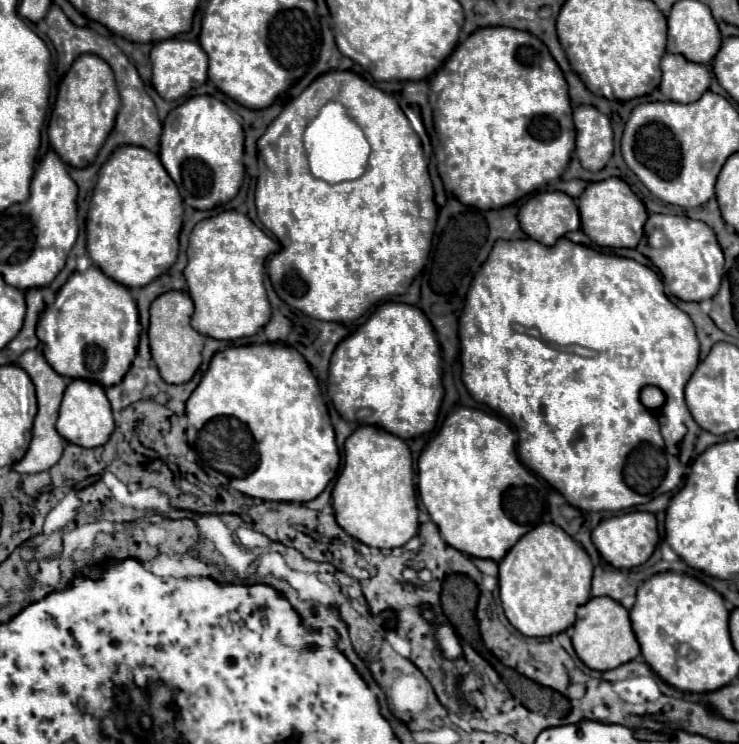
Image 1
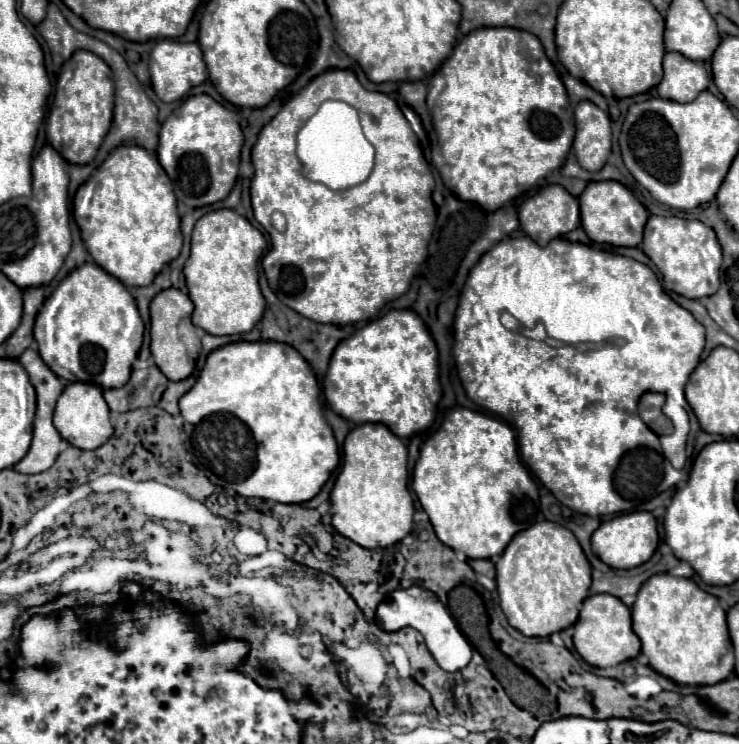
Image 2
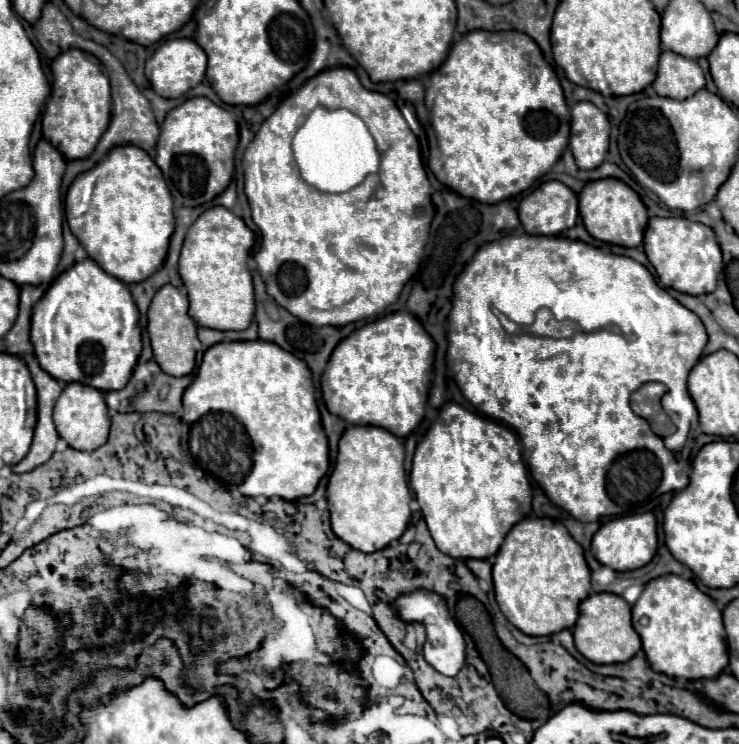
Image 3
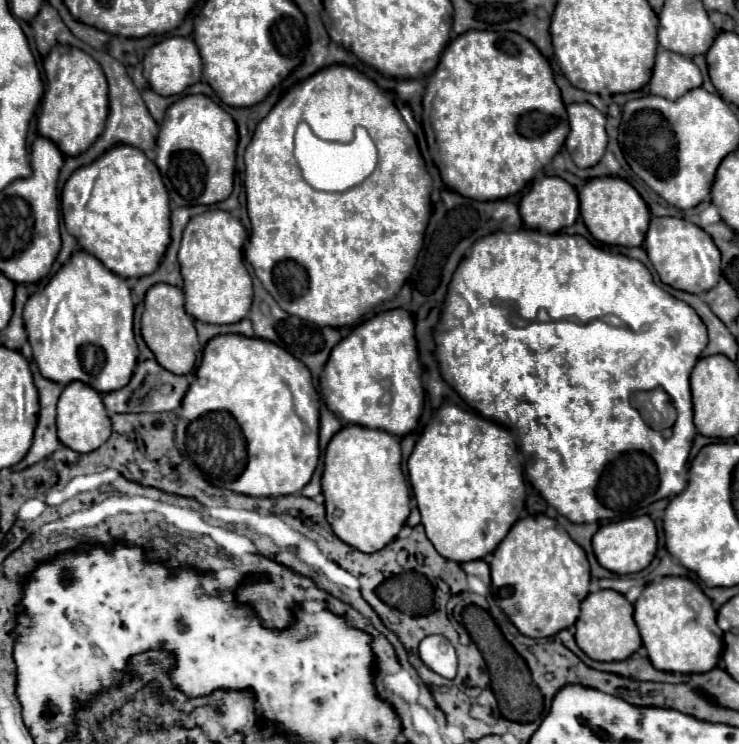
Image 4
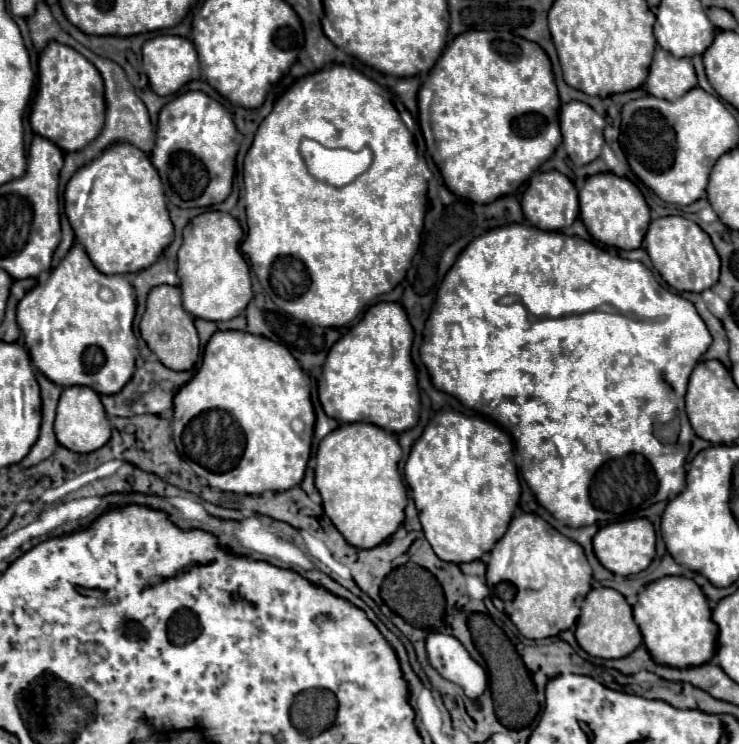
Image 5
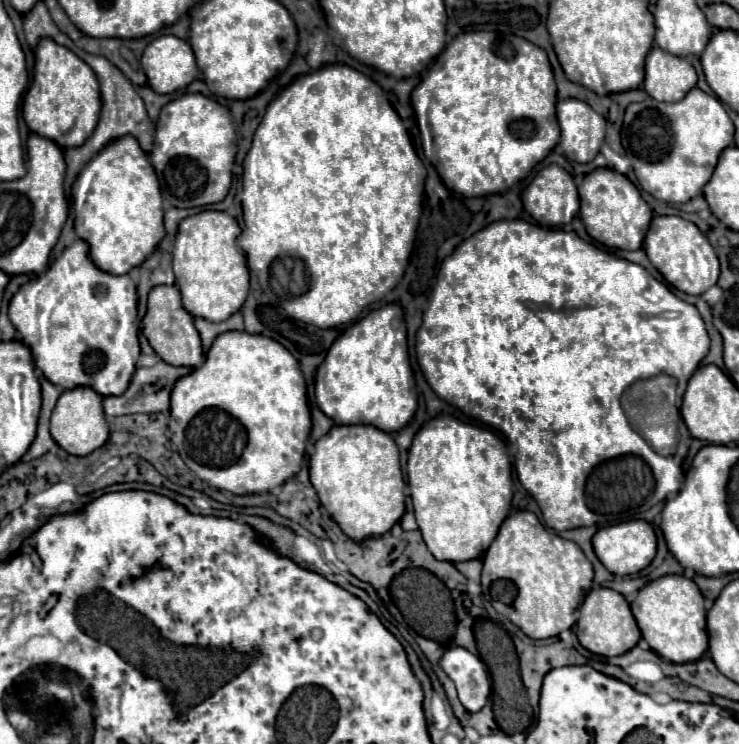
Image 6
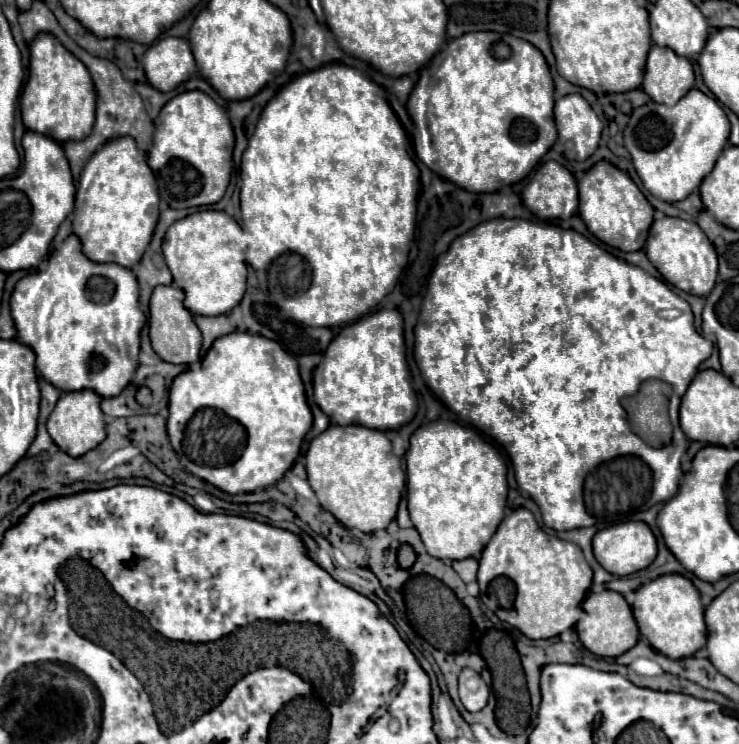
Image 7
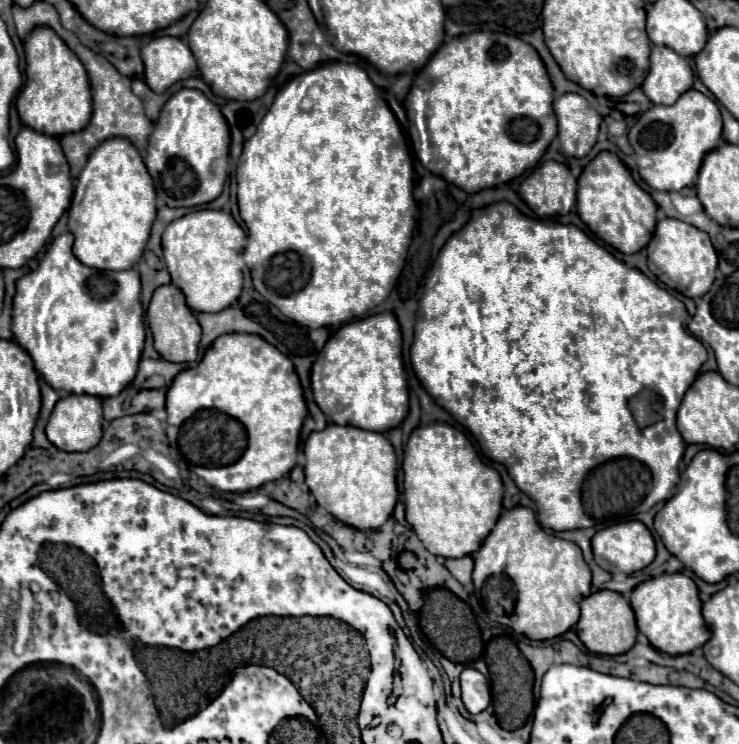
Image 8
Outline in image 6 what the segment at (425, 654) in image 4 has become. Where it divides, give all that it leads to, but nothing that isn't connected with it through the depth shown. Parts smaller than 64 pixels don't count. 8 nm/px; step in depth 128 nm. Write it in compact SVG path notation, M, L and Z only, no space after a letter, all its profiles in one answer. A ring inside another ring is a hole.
M462 646L444 648L440 666L456 684L458 698L468 712L478 712L490 696L490 678L482 660Z

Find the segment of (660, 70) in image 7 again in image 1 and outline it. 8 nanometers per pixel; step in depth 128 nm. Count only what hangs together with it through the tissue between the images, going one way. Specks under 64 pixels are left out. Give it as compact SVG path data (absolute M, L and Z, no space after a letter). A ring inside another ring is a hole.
M664 54L660 92L672 102L694 102L710 88L710 72L706 66L686 60L684 56Z

